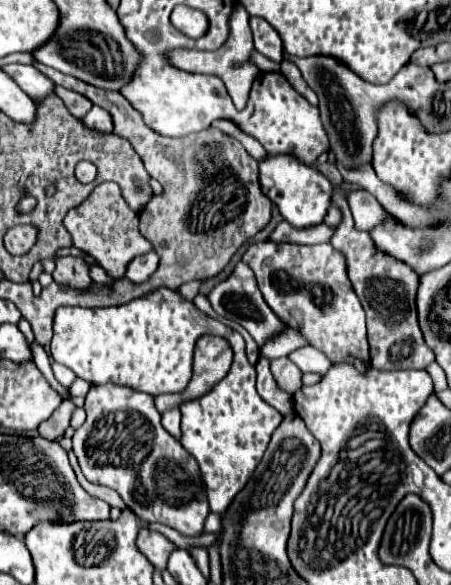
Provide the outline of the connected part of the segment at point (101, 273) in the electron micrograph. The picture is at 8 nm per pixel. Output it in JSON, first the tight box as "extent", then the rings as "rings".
{"extent":[90,265,115,284],"rings":[[[98,265],[90,266],[90,276],[92,280],[97,284],[113,284],[115,279],[111,278],[103,268]]]}

